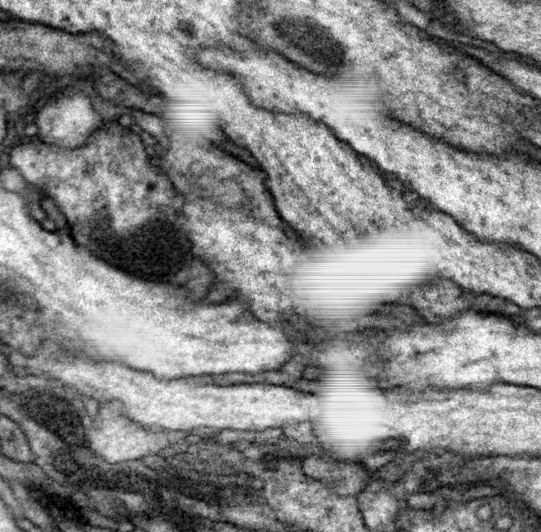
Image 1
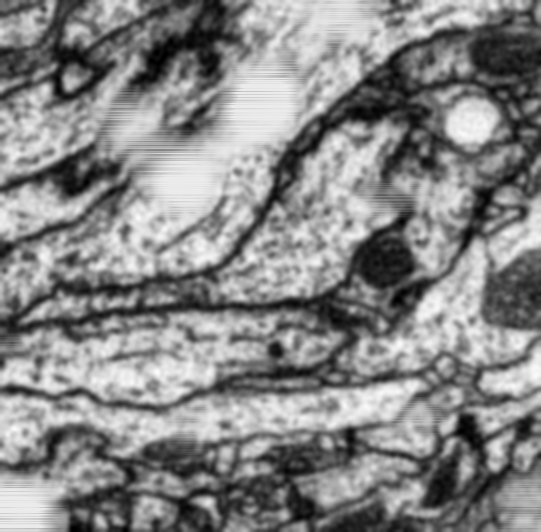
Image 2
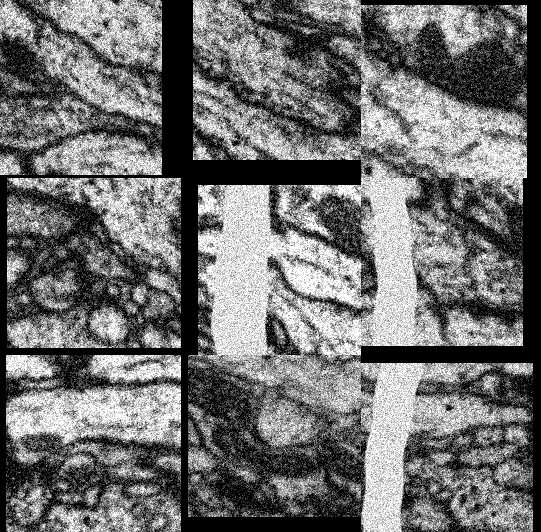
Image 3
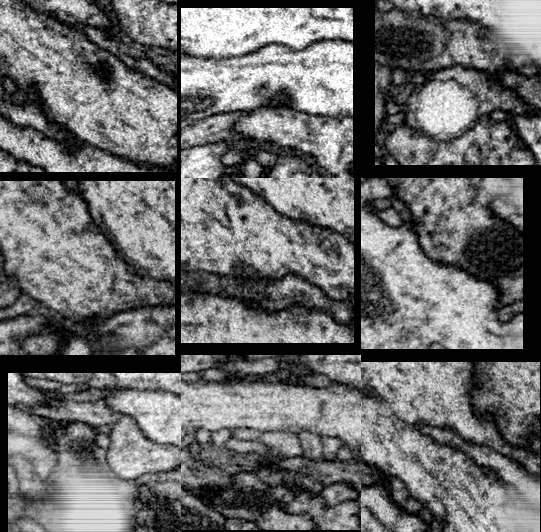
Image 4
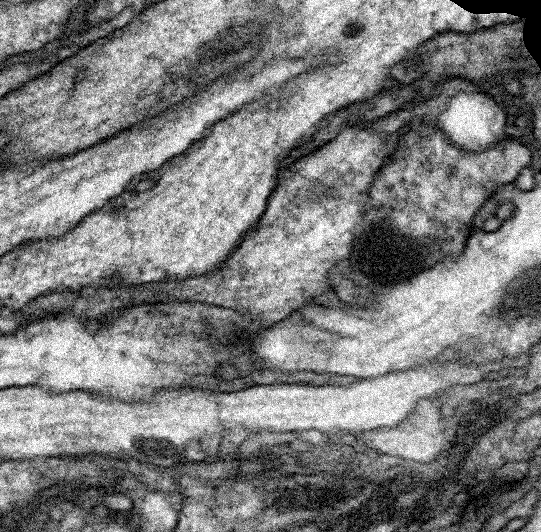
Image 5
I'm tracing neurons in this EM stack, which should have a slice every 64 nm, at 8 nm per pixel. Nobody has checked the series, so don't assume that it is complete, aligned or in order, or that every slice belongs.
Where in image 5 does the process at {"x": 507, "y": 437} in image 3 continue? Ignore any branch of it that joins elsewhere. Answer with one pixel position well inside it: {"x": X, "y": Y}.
{"x": 211, "y": 444}

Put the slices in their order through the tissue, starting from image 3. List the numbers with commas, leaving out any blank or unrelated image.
3, 1, 5, 4, 2

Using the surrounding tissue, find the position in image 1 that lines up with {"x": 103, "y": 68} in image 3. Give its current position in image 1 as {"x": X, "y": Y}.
{"x": 472, "y": 247}

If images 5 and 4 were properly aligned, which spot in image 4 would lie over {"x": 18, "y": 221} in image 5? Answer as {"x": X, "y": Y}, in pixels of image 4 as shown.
{"x": 335, "y": 209}

